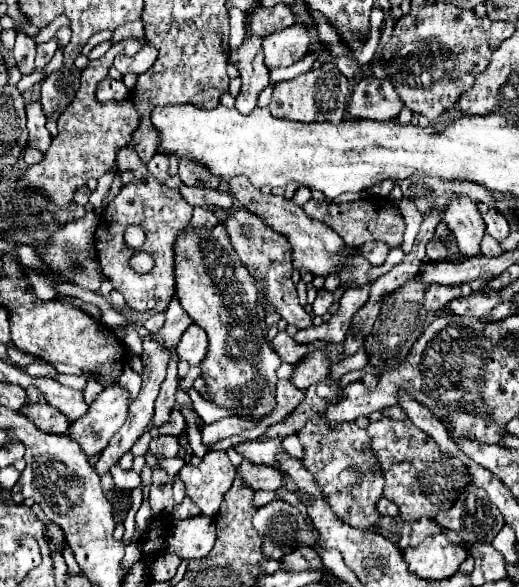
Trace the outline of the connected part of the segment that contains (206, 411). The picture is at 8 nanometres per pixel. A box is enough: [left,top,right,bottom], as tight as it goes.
[186,388,251,425]

